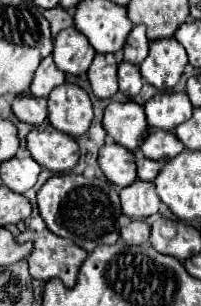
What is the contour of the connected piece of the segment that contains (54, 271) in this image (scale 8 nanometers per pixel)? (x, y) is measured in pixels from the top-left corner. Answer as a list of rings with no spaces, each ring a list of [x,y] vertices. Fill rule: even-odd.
[[[48,229],[40,233],[28,231],[28,233],[22,233],[20,237],[24,237],[24,241],[30,239],[34,243],[34,251],[28,257],[30,275],[34,279],[50,281],[58,277],[64,281],[66,287],[76,285],[80,265],[88,257],[88,253],[82,247],[54,235]]]

